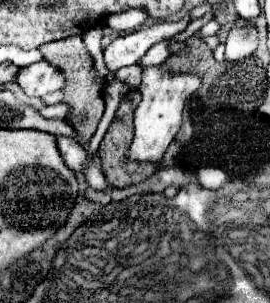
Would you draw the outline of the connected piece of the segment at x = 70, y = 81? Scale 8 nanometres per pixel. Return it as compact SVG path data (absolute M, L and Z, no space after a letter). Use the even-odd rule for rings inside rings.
M72 35L60 41L50 41L38 47L38 51L42 53L44 61L48 61L50 65L54 65L66 79L64 87L62 87L62 103L66 103L70 107L70 123L78 135L78 143L86 145L90 141L90 137L94 135L98 121L102 119L104 113L104 99L102 99L102 87L96 85L96 71L94 71L94 61L90 57L90 53L84 49L84 35ZM78 117L86 117L86 121L78 121Z

